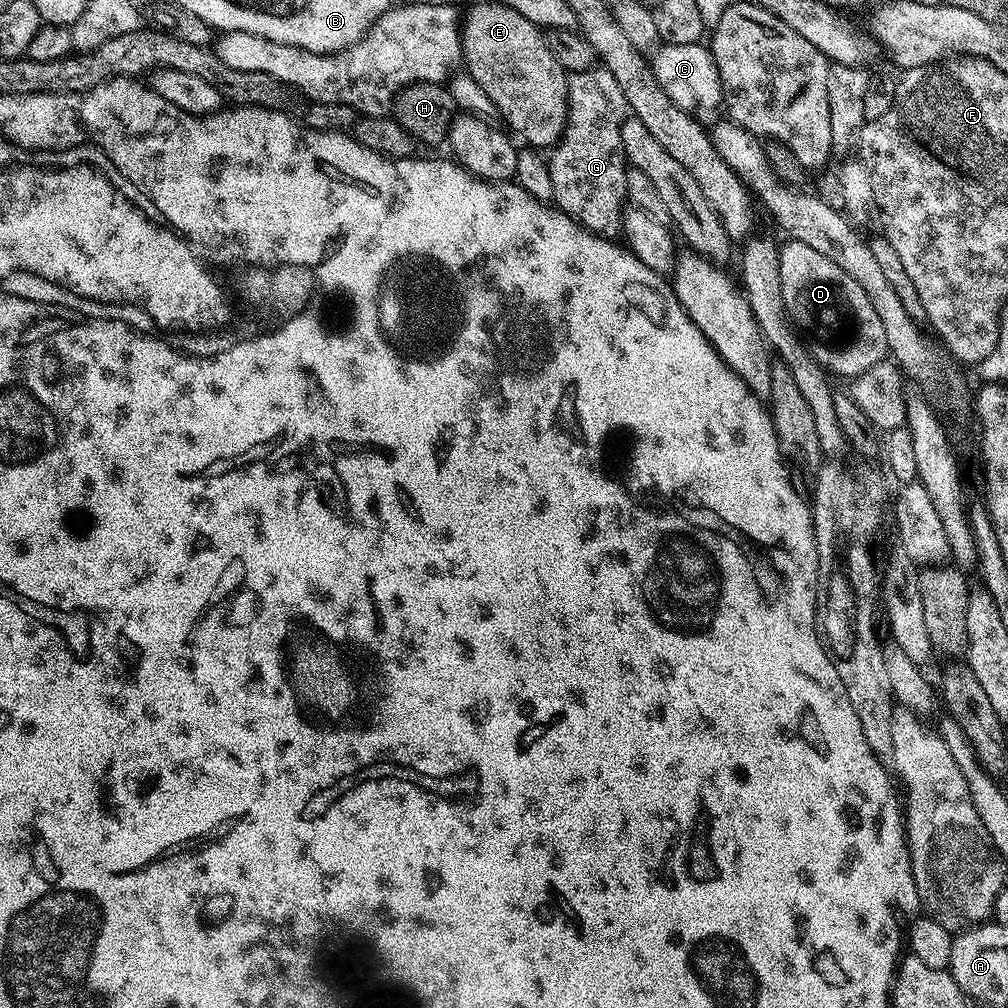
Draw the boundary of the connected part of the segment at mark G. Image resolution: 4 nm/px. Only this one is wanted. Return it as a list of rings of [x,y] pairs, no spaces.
[[[593,70],[574,72],[568,76],[568,121],[564,127],[564,135],[560,137],[547,157],[550,182],[554,182],[552,200],[560,211],[574,217],[598,236],[612,238],[617,235],[615,232],[619,233],[622,228],[622,217],[626,211],[628,195],[626,161],[622,146],[622,122],[628,119],[629,115],[628,103],[618,82],[614,82],[614,74],[606,70]]]

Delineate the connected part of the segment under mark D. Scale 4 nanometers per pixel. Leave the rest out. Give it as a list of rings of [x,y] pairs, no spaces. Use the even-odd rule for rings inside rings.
[[[789,239],[784,243],[788,244],[779,245],[782,298],[793,324],[808,328],[817,324],[824,331],[824,340],[810,344],[816,361],[833,377],[851,378],[885,359],[889,355],[886,333],[874,306],[870,306],[870,298],[866,298],[866,290],[842,266],[830,262],[806,242]]]

